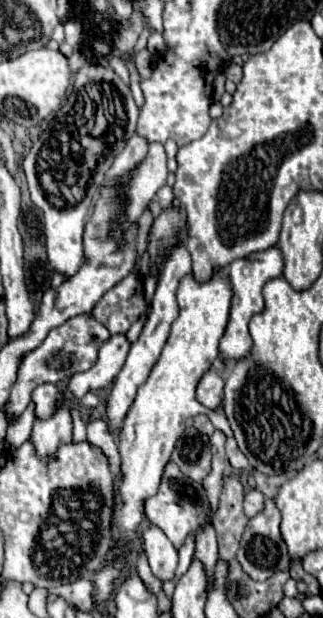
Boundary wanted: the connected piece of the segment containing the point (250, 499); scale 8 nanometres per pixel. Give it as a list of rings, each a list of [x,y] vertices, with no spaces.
[[[250,488],[246,490],[246,496],[244,496],[244,512],[248,518],[256,516],[260,510],[264,508],[264,496],[260,490],[256,488]]]

